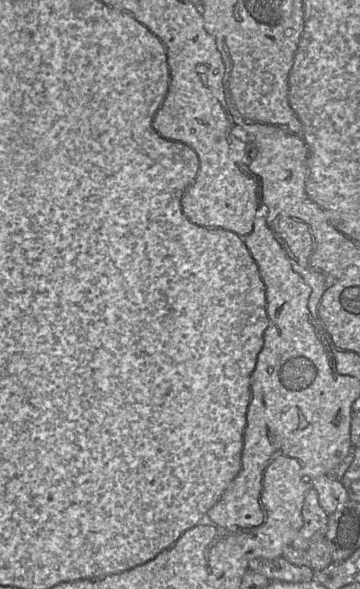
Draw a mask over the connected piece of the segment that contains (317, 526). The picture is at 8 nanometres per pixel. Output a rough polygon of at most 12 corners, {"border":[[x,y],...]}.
{"border":[[310,489],[302,507],[303,526],[293,540],[308,550],[326,538],[328,514]]}

